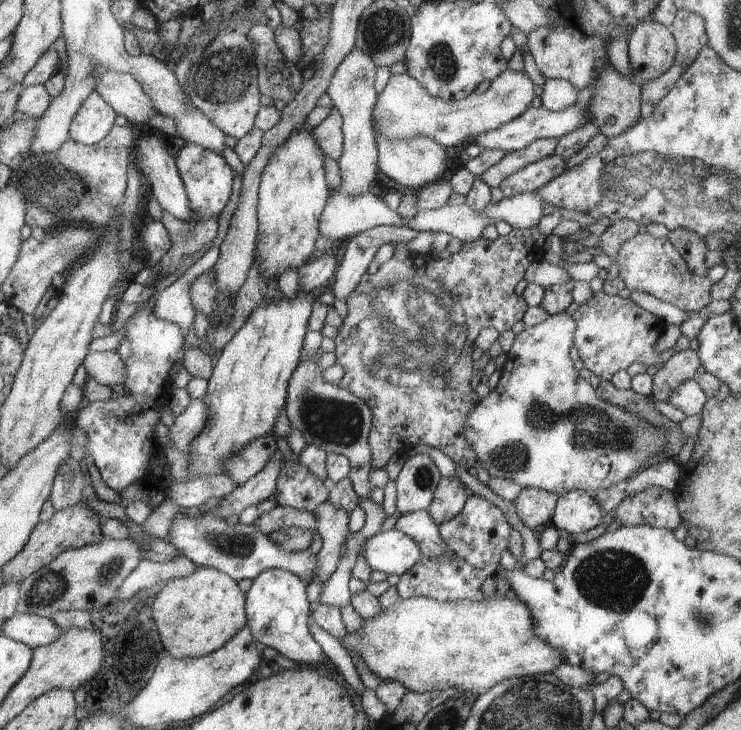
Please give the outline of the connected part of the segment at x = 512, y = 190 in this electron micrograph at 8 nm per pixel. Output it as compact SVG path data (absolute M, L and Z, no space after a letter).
M556 154L547 156L538 162L522 167L510 174L498 184L504 197L511 197L524 192L534 192L548 184L552 178L560 176L566 169L567 160Z

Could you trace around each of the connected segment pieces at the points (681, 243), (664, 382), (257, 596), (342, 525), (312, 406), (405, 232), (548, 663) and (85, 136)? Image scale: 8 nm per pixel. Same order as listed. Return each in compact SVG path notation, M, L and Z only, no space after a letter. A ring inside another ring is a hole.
M684 228L669 231L666 238L672 241L680 256L683 256L690 265L693 273L706 276L709 270L706 264L706 252L709 250L706 248L705 238L700 238L697 234L684 230Z
M690 349L674 353L653 375L654 388L651 396L660 402L670 402L670 394L674 388L699 376L698 368L701 363L698 353Z
M268 569L252 581L247 592L247 615L248 628L256 642L261 642L264 647L271 646L286 658L305 664L306 667L310 664L317 666L322 662L326 656L309 629L312 616L311 600L308 600L307 593L308 582L284 569Z
M330 501L320 504L314 512L319 521L315 531L322 538L322 547L316 554L318 570L311 582L324 584L338 568L342 546L345 546L344 540L349 533L349 512L336 508Z
M321 353L316 354L314 358L300 362L296 368L287 388L286 414L291 429L300 430L307 444L322 448L327 453L338 453L348 457L351 472L347 478L352 481L356 494L360 498L366 498L373 489L370 484L372 458L368 442L372 411L358 396L323 380L322 368L318 366L320 357Z
M380 225L365 230L344 244L339 253L339 266L333 279L332 292L336 300L347 300L354 294L362 276L367 273L377 250L386 243L397 244L416 238L414 228Z
M509 590L505 596L495 595L491 598L480 601L457 600L457 601L438 601L428 597L412 597L409 599L398 598L396 602L378 612L378 616L372 616L368 620L363 620L361 628L354 633L346 632L346 638L340 640L342 648L352 656L358 654L362 658L362 663L368 666L368 670L383 680L393 680L402 684L407 691L423 692L441 691L444 689L455 688L456 690L463 691L467 695L477 697L479 694L488 692L495 684L503 680L515 679L516 677L533 677L534 674L548 674L552 670L556 670L560 664L564 663L564 656L560 654L560 650L552 648L551 644L544 642L542 638L538 638L534 632L534 620L532 620L532 612L527 604L522 600L518 600L518 596Z
M94 91L84 100L79 114L72 120L70 139L84 146L94 146L104 136L108 136L114 118L116 118L115 109L103 99L103 96Z

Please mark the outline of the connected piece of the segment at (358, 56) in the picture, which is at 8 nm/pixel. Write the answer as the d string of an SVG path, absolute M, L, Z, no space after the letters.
M352 49L334 70L334 76L326 88L326 94L330 96L333 107L340 112L343 120L343 152L337 162L342 174L339 191L346 196L360 196L377 188L379 152L376 137L378 134L372 124L372 112L378 98L378 93L374 89L376 68L367 52Z

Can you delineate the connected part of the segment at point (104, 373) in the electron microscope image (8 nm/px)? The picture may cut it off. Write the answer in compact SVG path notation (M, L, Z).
M88 351L83 360L88 378L94 378L98 384L114 388L126 384L124 361L116 351Z

